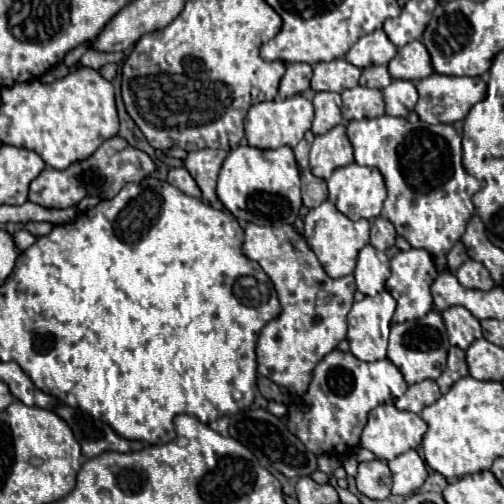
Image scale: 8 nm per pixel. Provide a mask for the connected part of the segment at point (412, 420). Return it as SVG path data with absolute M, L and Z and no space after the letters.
M383 403L371 409L361 433L361 447L369 449L377 459L389 461L407 449L415 449L425 431L427 423L417 413Z

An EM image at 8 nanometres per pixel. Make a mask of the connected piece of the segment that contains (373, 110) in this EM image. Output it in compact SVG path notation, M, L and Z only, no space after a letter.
M353 87L345 89L341 93L343 105L343 117L347 121L351 119L373 119L385 115L385 105L383 105L383 95L379 89L369 89L369 87Z

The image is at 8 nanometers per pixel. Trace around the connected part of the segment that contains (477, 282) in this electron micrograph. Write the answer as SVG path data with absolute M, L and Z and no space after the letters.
M473 259L465 261L465 263L457 269L457 279L459 279L459 283L461 283L463 287L467 287L467 289L487 291L487 289L495 287L495 283L493 283L489 271L485 269L485 265L479 263L479 261L473 261Z

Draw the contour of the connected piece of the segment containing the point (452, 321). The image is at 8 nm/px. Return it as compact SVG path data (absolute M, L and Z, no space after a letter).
M461 305L449 307L441 313L443 323L449 333L451 345L457 345L461 349L467 349L475 339L481 339L481 325L479 321Z

